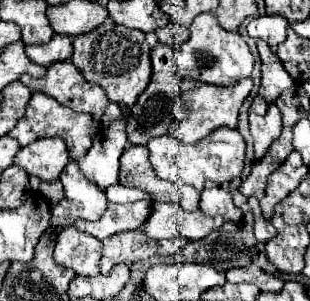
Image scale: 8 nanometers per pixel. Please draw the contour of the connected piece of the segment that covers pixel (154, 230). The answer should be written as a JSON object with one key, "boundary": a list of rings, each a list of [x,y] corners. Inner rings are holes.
{"boundary":[[[156,202],[152,206],[152,214],[148,222],[142,226],[142,230],[154,238],[174,238],[176,234],[184,234],[188,240],[198,240],[208,236],[212,230],[220,228],[224,224],[222,218],[206,216],[200,210],[186,212],[178,204],[170,202]]]}

